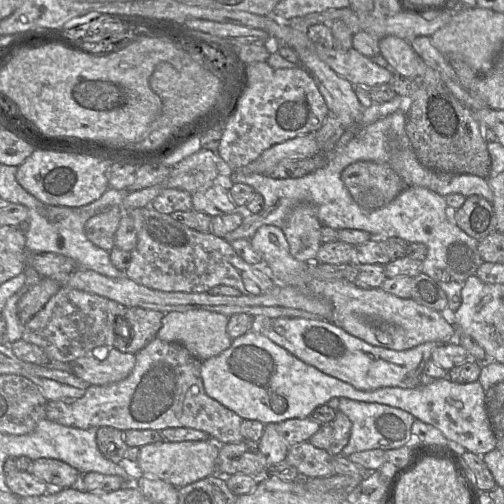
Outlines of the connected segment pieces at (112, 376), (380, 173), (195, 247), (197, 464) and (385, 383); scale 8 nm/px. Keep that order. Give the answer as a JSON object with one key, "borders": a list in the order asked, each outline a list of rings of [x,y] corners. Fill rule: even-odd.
{"borders":[[[[114,346],[108,347],[104,360],[99,360],[92,352],[70,363],[70,372],[91,385],[105,386],[127,378],[132,372],[135,354],[123,353]]],[[[352,163],[343,170],[342,180],[355,202],[366,211],[385,207],[406,188],[388,163]]],[[[150,206],[129,211],[138,234],[138,243],[131,251],[131,261],[125,270],[126,275],[136,283],[163,292],[201,293],[209,289],[227,285],[238,289],[242,295],[260,296],[275,287],[275,281],[261,270],[245,262],[237,255],[231,243],[212,232],[202,233],[176,221],[169,214],[159,213]]],[[[213,439],[182,442],[163,440],[140,447],[137,464],[143,475],[161,479],[180,488],[217,473],[219,447]]],[[[298,317],[271,319],[269,329],[262,333],[303,362],[364,391],[385,387],[419,386],[423,369],[433,350],[439,345],[436,342],[425,342],[411,349],[395,351],[373,346],[332,322]]]]}

